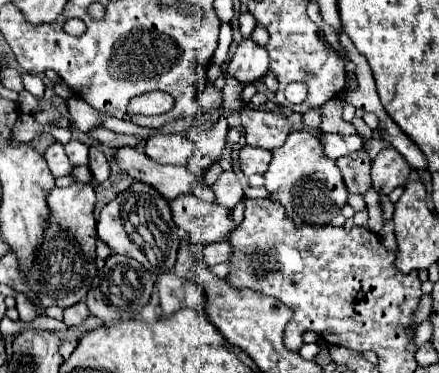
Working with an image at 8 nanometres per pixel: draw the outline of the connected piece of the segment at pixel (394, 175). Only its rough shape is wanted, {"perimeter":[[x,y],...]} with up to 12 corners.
{"perimeter":[[387,147],[373,159],[373,189],[389,195],[411,167]]}

